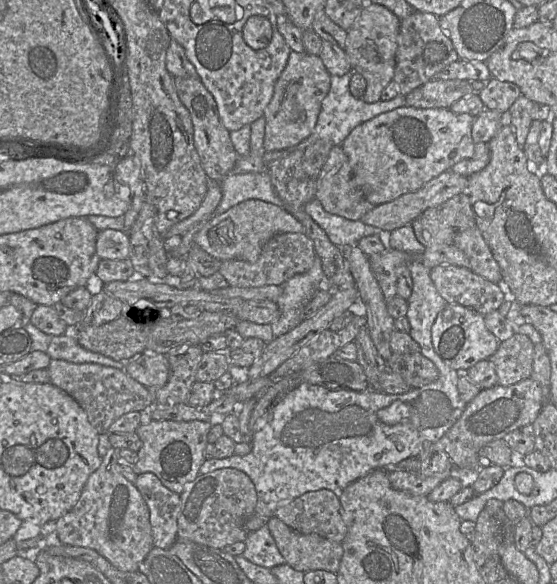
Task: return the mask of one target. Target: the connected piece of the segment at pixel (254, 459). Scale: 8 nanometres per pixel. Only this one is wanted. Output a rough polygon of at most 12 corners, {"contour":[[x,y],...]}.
{"contour":[[415,260],[409,335],[435,382],[394,395],[302,382],[238,469],[282,506],[438,442],[467,404],[432,342],[448,303]]}

